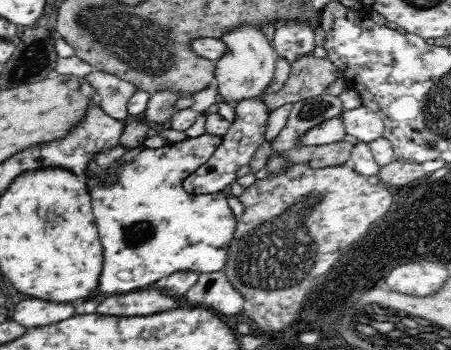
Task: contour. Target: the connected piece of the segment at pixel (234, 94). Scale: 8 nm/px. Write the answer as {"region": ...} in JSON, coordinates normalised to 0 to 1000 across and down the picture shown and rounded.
{"region":[[[539,69],[486,114],[503,129],[499,154],[479,171],[472,223],[490,286],[528,294],[530,286],[579,274],[605,229],[610,177],[619,163],[603,134],[599,91],[561,69]]]}

